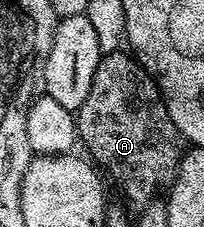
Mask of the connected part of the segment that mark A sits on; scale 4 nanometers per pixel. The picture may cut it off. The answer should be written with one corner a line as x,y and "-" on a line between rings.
118,49
100,57
97,72
93,72
89,96
85,96
85,104
81,104
77,111
78,141
87,145
86,153
90,161
106,175
109,182
111,177
112,184
129,201
136,202
136,207
142,208
158,195
155,193
162,186
164,189
174,182
175,172
185,153
185,140
169,116
163,95
159,93
159,85
130,53
123,53
122,49

